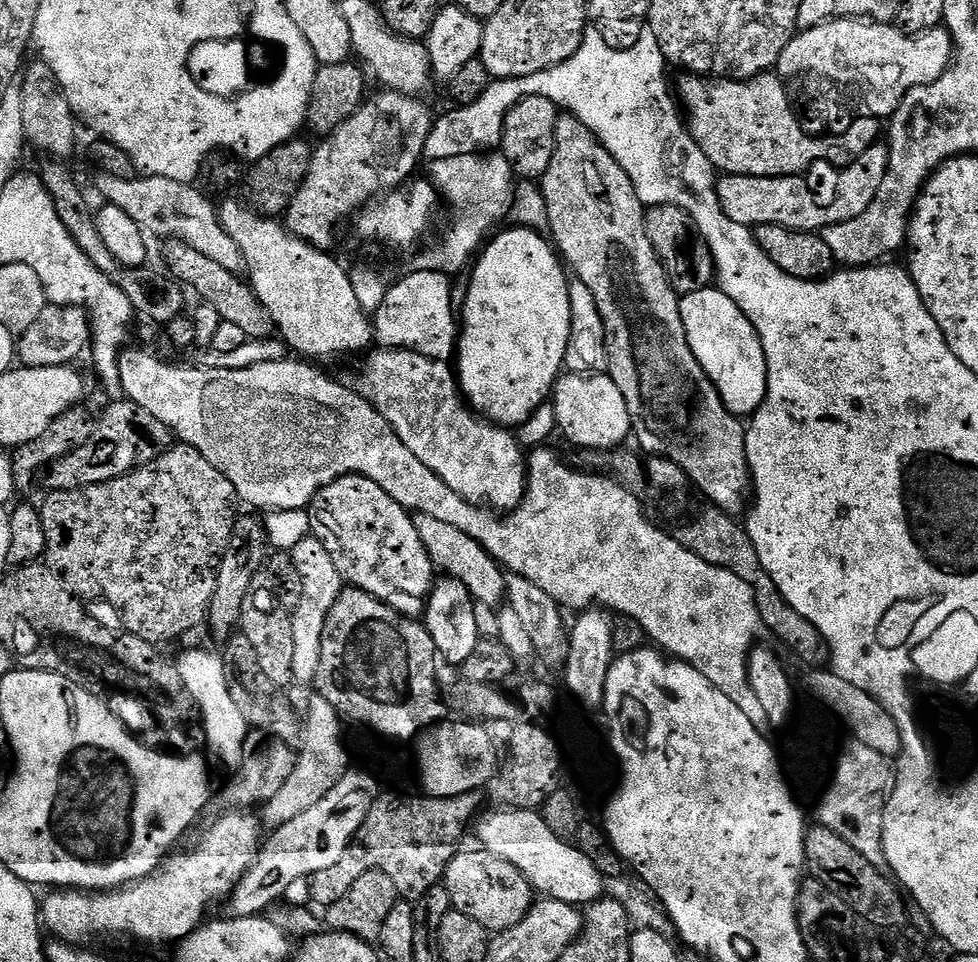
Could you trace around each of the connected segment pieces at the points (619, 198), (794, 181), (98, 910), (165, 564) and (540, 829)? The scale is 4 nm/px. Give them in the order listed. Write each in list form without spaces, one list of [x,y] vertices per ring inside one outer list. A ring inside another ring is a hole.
[[[561,114],[556,123],[554,158],[550,158],[550,166],[539,181],[538,187],[546,202],[546,214],[548,215],[546,232],[551,243],[562,257],[563,263],[570,269],[571,275],[583,282],[590,290],[590,294],[594,294],[594,302],[598,302],[598,314],[602,314],[602,326],[606,326],[604,345],[608,355],[607,375],[611,376],[614,386],[618,386],[618,390],[622,390],[622,394],[626,398],[632,419],[634,440],[637,440],[649,452],[647,454],[649,457],[669,460],[674,462],[674,466],[681,468],[690,484],[693,484],[708,499],[705,501],[709,505],[722,509],[728,516],[743,517],[750,504],[750,489],[752,487],[752,471],[748,469],[748,459],[746,458],[745,425],[724,405],[718,390],[710,382],[706,370],[702,370],[698,358],[694,358],[694,350],[690,350],[686,338],[686,326],[682,326],[681,297],[677,296],[676,291],[670,286],[668,276],[664,273],[660,260],[654,254],[654,246],[650,246],[650,238],[646,234],[646,226],[644,225],[646,205],[638,198],[636,187],[630,182],[626,170],[622,170],[622,166],[618,166],[616,159],[604,149],[602,142],[598,142],[598,138],[591,130],[582,126],[582,122],[577,116]]]
[[[877,142],[862,154],[851,157],[848,169],[836,180],[836,193],[825,208],[816,205],[816,196],[808,189],[803,175],[799,176],[730,176],[721,175],[716,181],[718,202],[726,214],[739,224],[755,226],[786,226],[799,232],[823,233],[824,229],[858,218],[874,202],[882,181],[886,179],[888,145]]]
[[[229,810],[217,815],[216,821],[200,836],[200,841],[189,852],[177,851],[169,855],[159,868],[146,878],[136,883],[106,892],[90,892],[87,890],[52,890],[49,896],[42,900],[42,924],[53,933],[55,939],[66,944],[77,946],[87,945],[87,940],[95,936],[133,936],[136,940],[145,940],[148,944],[175,945],[185,940],[196,928],[205,923],[204,915],[211,904],[227,901],[238,882],[250,870],[256,860],[256,853],[262,847],[262,820],[259,815],[248,810]]]
[[[180,442],[169,448],[167,452],[163,452],[158,458],[154,458],[154,462],[135,468],[133,472],[114,478],[110,482],[102,482],[98,486],[86,486],[78,490],[48,492],[45,497],[44,508],[41,507],[39,513],[45,526],[46,563],[63,578],[65,588],[73,596],[85,602],[106,601],[120,611],[121,625],[127,631],[157,646],[165,646],[164,644],[170,643],[171,640],[172,643],[179,641],[180,636],[186,634],[186,630],[207,621],[210,602],[214,598],[214,586],[220,569],[220,560],[232,537],[234,522],[238,515],[238,509],[236,509],[238,497],[230,478],[226,478],[226,474],[222,474],[214,465],[206,462],[201,452],[194,450],[189,444]]]
[[[515,806],[501,807],[501,812],[488,812],[476,824],[476,836],[483,847],[498,858],[518,866],[541,897],[587,906],[605,895],[606,877],[582,854],[575,843],[560,840],[550,826],[546,826],[539,811]]]

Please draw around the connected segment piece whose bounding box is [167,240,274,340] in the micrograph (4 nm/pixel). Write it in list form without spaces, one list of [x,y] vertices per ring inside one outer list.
[[[172,240],[168,248],[168,268],[167,271],[173,280],[179,281],[181,285],[189,289],[196,288],[200,295],[199,299],[205,304],[214,306],[218,310],[221,320],[234,322],[234,326],[239,326],[246,330],[249,340],[266,340],[273,335],[274,325],[266,306],[258,302],[258,298],[252,292],[252,285],[245,282],[237,273],[225,270],[218,266],[218,262],[206,258],[206,254],[198,254],[190,246],[186,246],[181,240]]]

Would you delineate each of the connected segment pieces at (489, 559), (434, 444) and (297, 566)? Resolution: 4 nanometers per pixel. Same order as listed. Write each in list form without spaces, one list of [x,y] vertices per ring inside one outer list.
[[[415,513],[412,521],[418,530],[418,538],[422,538],[422,546],[426,546],[426,554],[430,554],[433,569],[440,571],[441,568],[445,577],[462,582],[476,604],[489,604],[496,608],[500,602],[503,603],[506,595],[505,571],[482,545],[470,538],[470,534],[439,518],[430,518],[430,514]]]
[[[400,348],[375,351],[369,351],[363,357],[364,365],[360,368],[360,377],[354,388],[376,407],[386,422],[390,422],[398,438],[402,438],[406,450],[410,450],[422,466],[430,466],[430,470],[434,470],[434,474],[438,474],[450,490],[472,504],[485,504],[504,514],[519,506],[526,487],[525,453],[509,429],[499,427],[472,411],[462,395],[453,365],[443,360],[431,360],[417,352],[404,352]]]
[[[309,534],[290,550],[290,563],[295,575],[300,575],[300,601],[292,612],[292,629],[294,630],[294,672],[295,679],[308,684],[317,679],[322,662],[322,630],[326,630],[326,618],[340,597],[344,580],[338,574],[338,566],[334,566],[334,558],[330,558],[330,550],[318,539]]]

